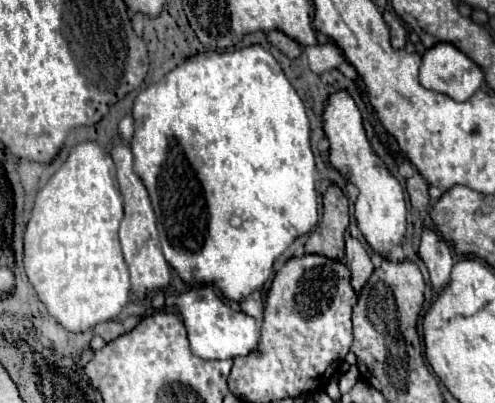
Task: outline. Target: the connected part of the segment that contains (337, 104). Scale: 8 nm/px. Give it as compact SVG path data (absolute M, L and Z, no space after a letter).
M338 90L336 94L330 94L322 112L322 122L324 122L324 134L330 142L330 164L360 190L354 212L360 232L374 250L378 250L380 254L388 254L406 236L408 208L406 208L404 188L388 172L380 156L372 150L362 126L362 114L346 90Z

